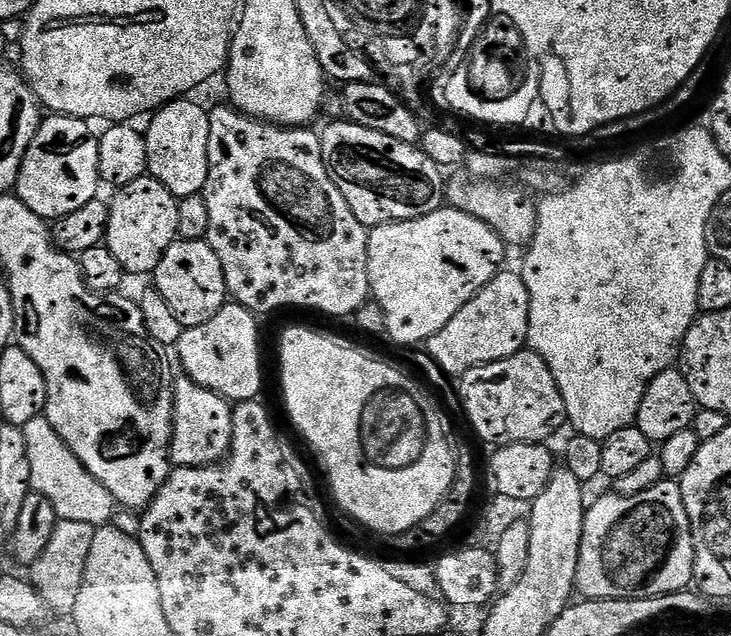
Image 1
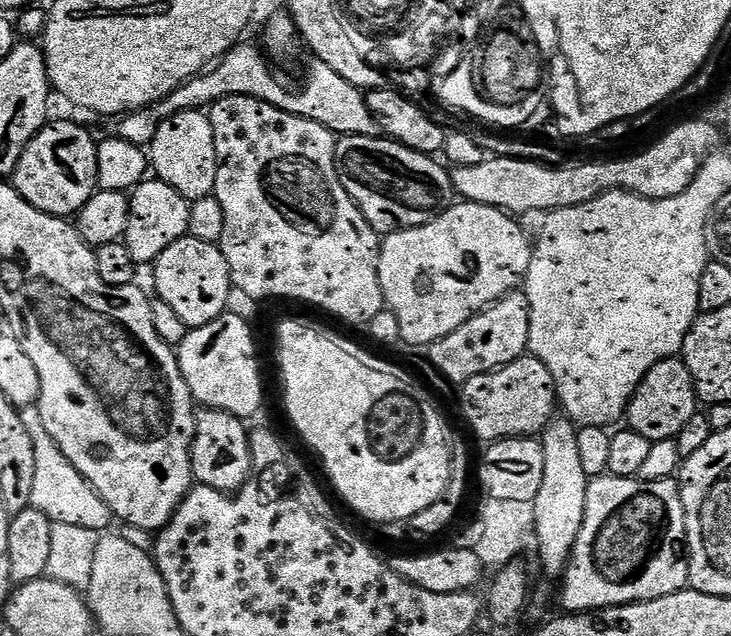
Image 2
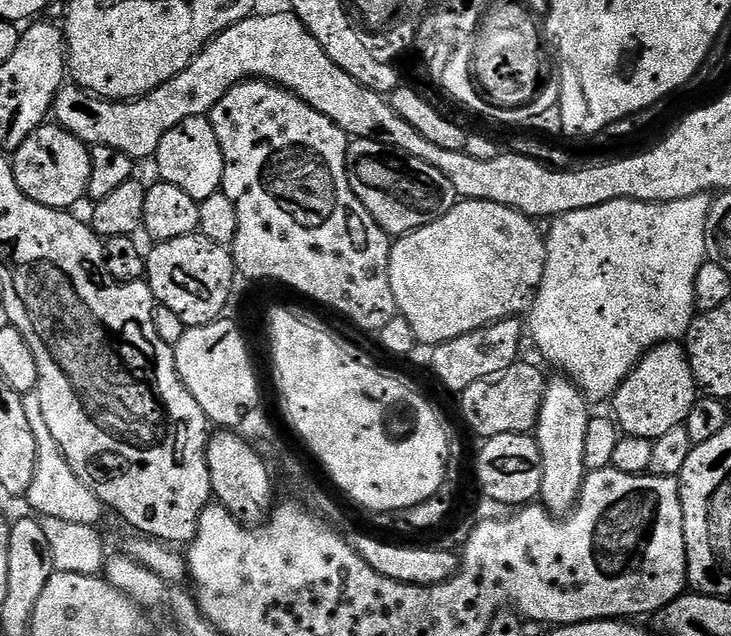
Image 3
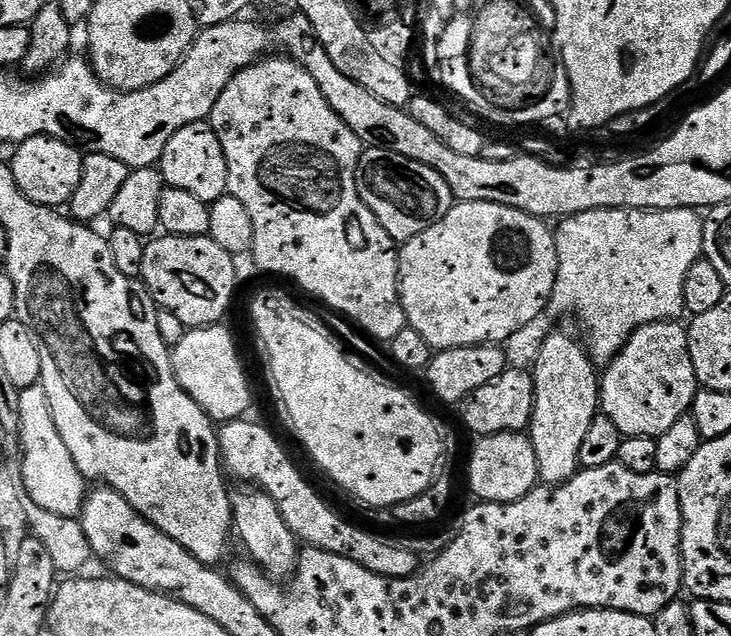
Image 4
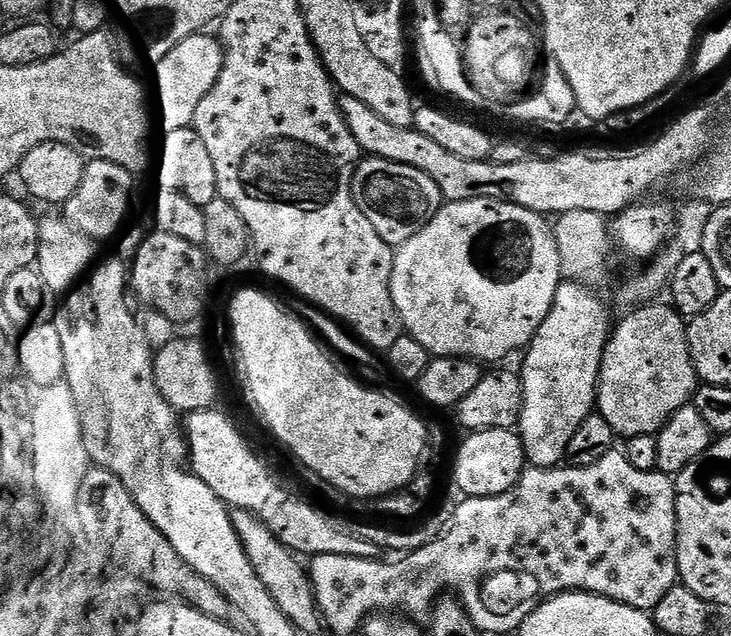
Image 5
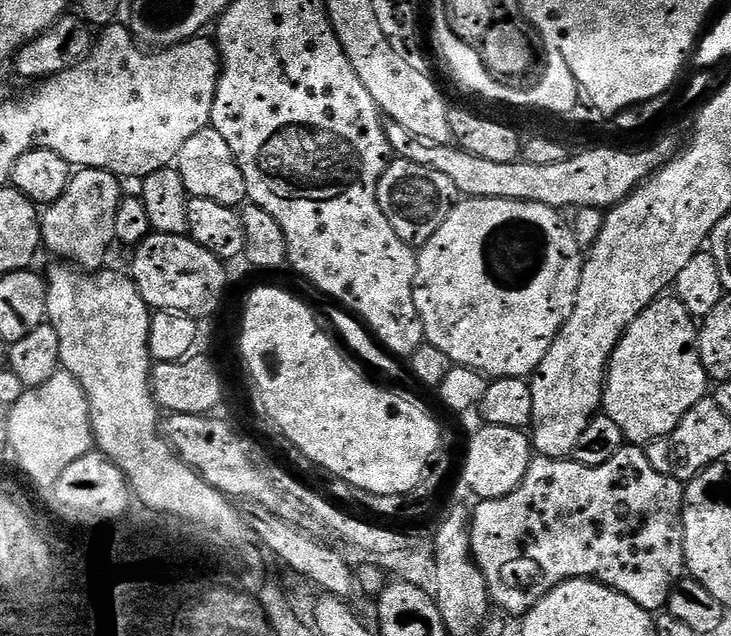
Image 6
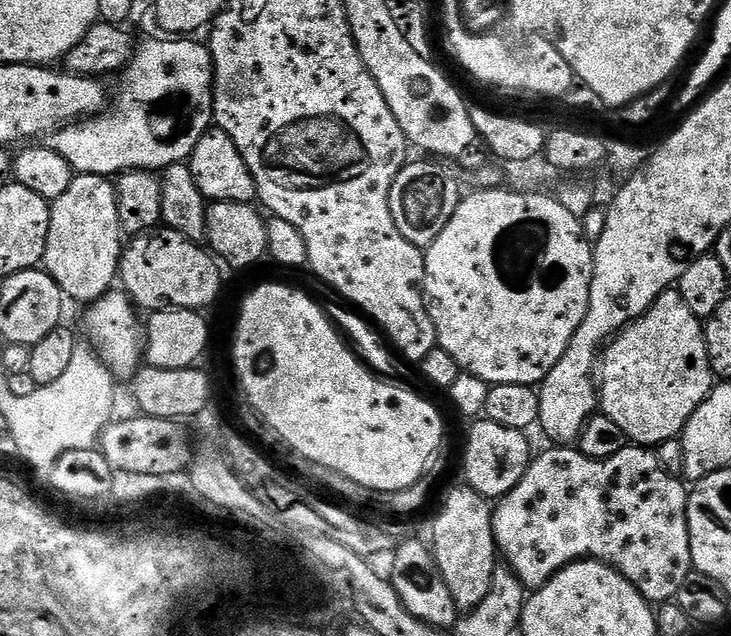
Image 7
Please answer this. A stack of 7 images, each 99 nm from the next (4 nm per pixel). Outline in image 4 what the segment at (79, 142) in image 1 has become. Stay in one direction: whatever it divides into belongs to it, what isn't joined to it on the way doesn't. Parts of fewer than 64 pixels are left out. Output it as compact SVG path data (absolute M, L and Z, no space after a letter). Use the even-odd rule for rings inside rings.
M35 136L24 140L10 156L14 182L30 198L30 202L41 204L43 208L59 209L59 204L67 205L72 199L74 190L78 190L78 182L82 178L84 156L75 144L67 144L53 136Z

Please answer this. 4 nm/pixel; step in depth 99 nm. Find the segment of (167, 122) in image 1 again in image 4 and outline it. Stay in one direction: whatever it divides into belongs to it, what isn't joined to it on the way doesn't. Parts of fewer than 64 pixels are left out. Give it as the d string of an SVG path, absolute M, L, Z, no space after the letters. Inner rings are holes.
M201 122L182 126L182 130L178 130L178 134L170 138L170 142L166 142L158 167L164 175L167 187L186 190L186 194L202 198L202 202L206 202L209 206L227 193L226 154L222 154L222 142L218 142L218 134L214 134L211 123Z

